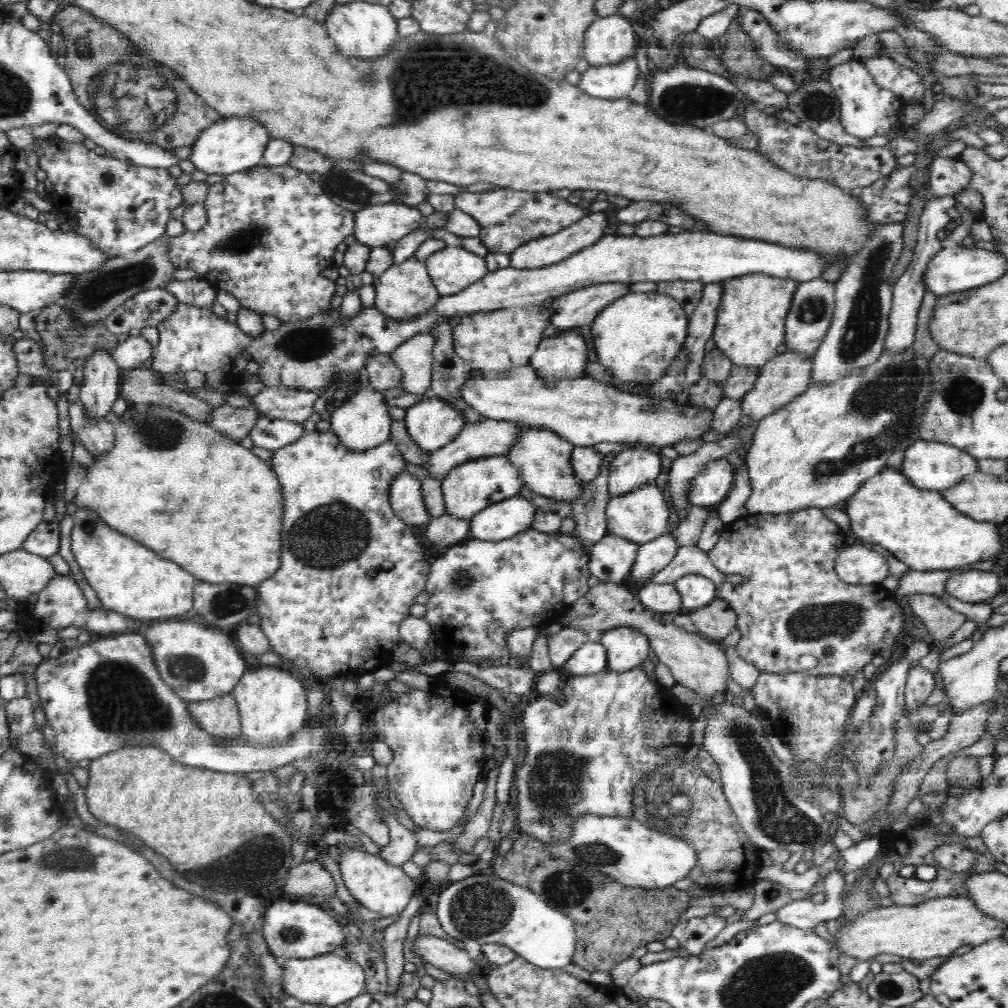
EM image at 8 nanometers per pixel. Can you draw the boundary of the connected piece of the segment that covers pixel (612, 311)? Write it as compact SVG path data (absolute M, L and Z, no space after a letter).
M657 291L629 292L625 295L609 305L592 323L592 344L598 364L610 370L614 378L626 387L633 387L636 382L642 384L642 382L659 381L683 348L689 327L687 312L684 312L674 298Z

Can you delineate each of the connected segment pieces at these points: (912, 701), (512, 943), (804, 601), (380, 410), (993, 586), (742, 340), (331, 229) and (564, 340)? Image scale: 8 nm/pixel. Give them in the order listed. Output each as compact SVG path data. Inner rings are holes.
M914 663L908 672L906 690L904 690L904 703L908 707L908 712L915 713L920 706L926 705L927 698L934 690L934 674Z
M478 873L478 876L444 884L433 902L442 928L451 938L461 941L472 938L480 944L507 946L517 956L543 969L562 969L573 962L575 923L550 908L543 896L527 887Z
M810 507L794 510L792 512L782 512L782 514L758 514L754 517L747 515L741 517L740 520L726 523L721 531L718 542L707 552L712 564L721 572L729 577L723 583L720 583L715 590L717 598L723 598L727 605L735 611L737 616L737 625L735 626L740 632L740 642L735 647L736 653L742 660L755 666L760 673L768 674L785 674L802 672L814 677L822 677L824 675L832 675L833 677L844 676L844 681L852 680L854 674L864 668L866 664L872 662L872 654L878 656L880 650L886 651L897 638L901 636L904 626L904 606L896 600L896 597L890 592L884 590L876 590L876 592L868 592L870 584L848 584L842 582L838 578L835 571L836 564L836 546L847 547L846 537L838 524L832 522L824 514L821 508ZM825 648L832 648L832 654L826 655Z
M369 384L368 388L362 388L356 396L350 396L350 400L342 404L342 408L335 408L330 419L330 429L350 451L368 451L380 447L387 442L391 433L390 424L393 420L388 416L389 408L384 404L384 396L380 391Z
M971 569L952 573L945 582L945 592L964 602L987 602L999 594L999 584L999 577L994 573Z
M744 274L720 281L720 284L721 306L713 332L715 346L735 366L763 367L778 355L776 348L785 339L785 320L799 283L794 278Z
M258 165L250 168L247 171L227 175L222 182L210 185L206 201L203 203L206 207L207 224L197 232L186 231L181 236L170 238L169 242L169 258L171 259L174 267L176 268L190 268L196 270L201 280L207 280L210 284L238 284L238 286L213 286L217 291L226 290L230 294L234 294L240 305L245 310L252 310L253 313L260 312L260 314L276 314L276 318L280 318L282 322L302 321L308 320L316 314L327 313L331 309L331 300L335 295L334 277L326 277L324 274L318 274L326 268L332 266L332 258L334 250L338 244L344 242L344 239L355 232L355 213L348 211L332 200L324 193L322 186L314 182L308 173L297 170L297 168L290 167L289 165L281 165L276 167L268 167L267 165Z
M572 326L566 331L552 337L544 337L537 346L535 353L531 356L529 365L536 371L540 378L551 380L564 380L580 378L584 374L587 362L588 346L584 337L577 331L578 326Z

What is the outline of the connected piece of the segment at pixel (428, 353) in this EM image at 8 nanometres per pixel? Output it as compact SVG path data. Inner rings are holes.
M414 334L392 350L390 356L401 370L400 384L406 392L429 394L431 388L434 335Z

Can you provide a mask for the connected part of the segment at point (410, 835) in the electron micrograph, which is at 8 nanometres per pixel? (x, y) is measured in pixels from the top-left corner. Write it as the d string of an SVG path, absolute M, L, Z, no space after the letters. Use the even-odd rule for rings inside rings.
M395 817L388 820L389 841L378 852L380 858L387 859L396 866L401 866L412 859L413 854L418 850L414 833L401 825Z

